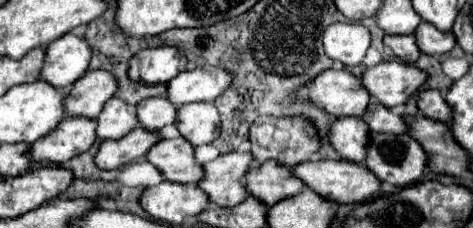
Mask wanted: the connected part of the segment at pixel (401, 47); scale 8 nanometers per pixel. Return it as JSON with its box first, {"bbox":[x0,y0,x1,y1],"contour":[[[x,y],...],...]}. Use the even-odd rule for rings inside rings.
{"bbox":[384,36,420,64],"contour":[[[384,36],[384,44],[406,64],[414,64],[420,56],[414,36]]]}

